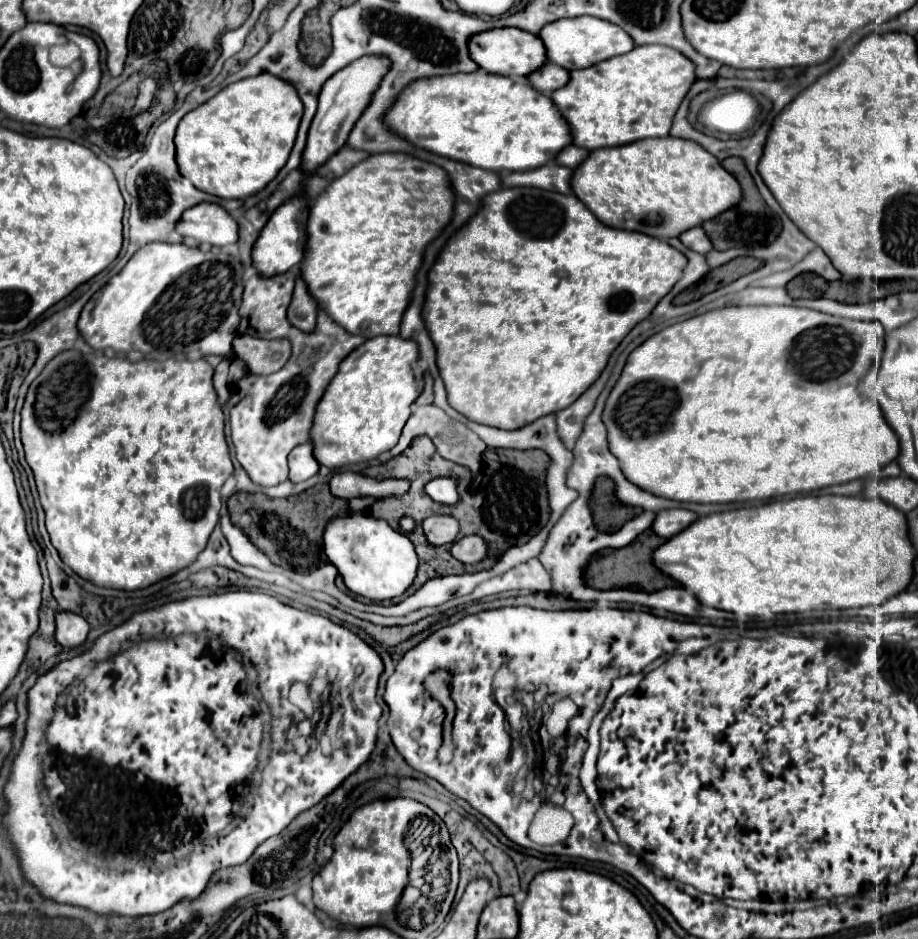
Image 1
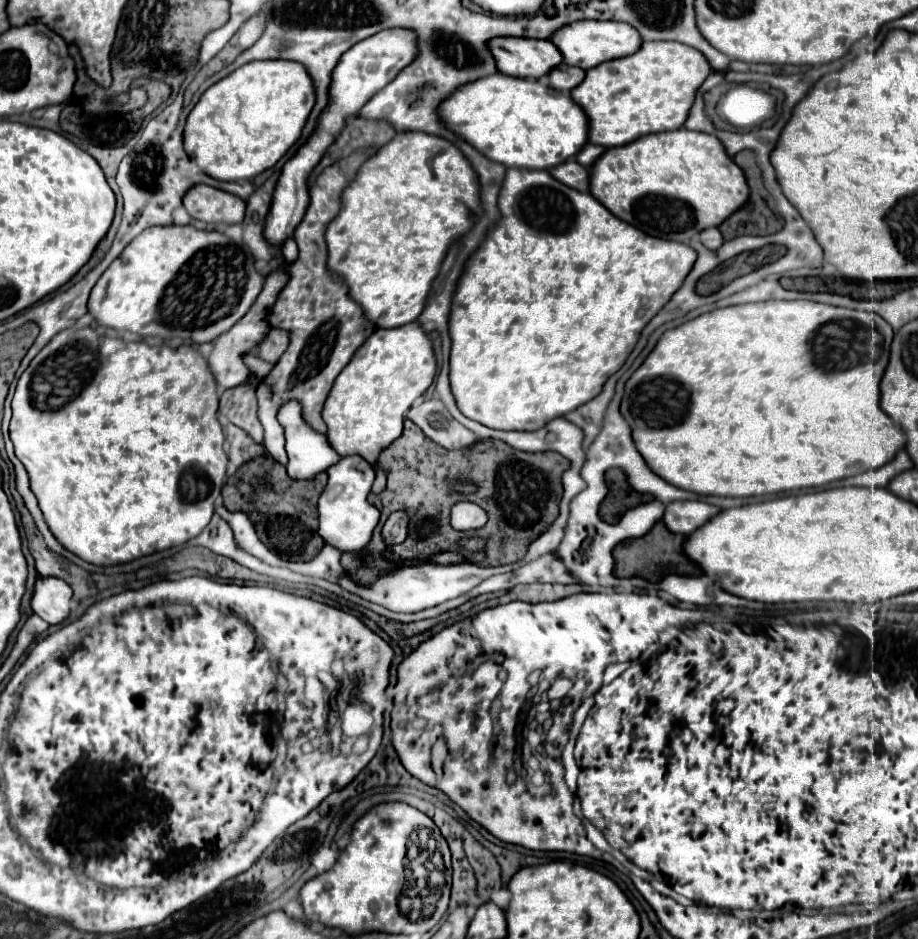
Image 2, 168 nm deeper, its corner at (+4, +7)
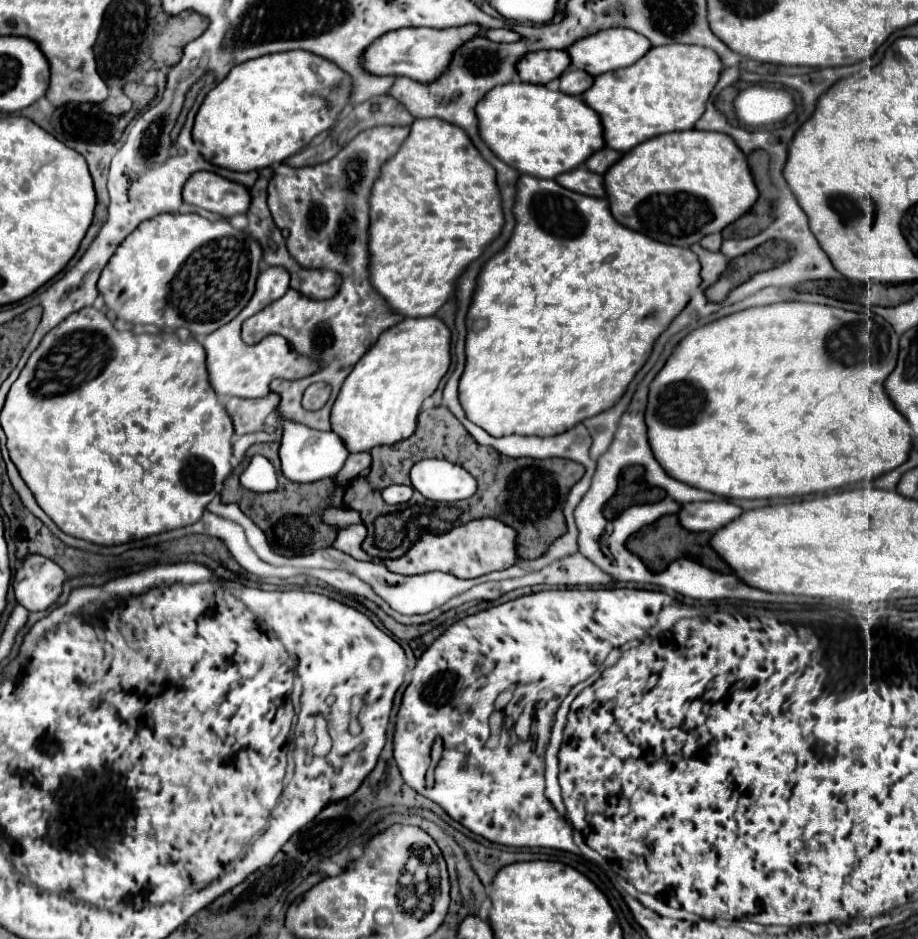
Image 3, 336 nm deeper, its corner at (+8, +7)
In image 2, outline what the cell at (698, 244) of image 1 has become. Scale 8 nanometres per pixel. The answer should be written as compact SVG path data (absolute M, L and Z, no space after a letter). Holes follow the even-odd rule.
M708 228L708 230L702 230L702 232L700 232L700 242L702 242L706 248L710 248L710 250L718 250L718 248L722 246L724 238L722 238L722 234L720 234L718 228Z

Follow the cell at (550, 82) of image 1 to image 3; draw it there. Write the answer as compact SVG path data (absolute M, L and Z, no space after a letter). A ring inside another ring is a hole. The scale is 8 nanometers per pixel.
M566 70L558 80L560 80L560 92L572 94L572 96L582 94L594 82L594 78L590 74L586 74L584 70Z

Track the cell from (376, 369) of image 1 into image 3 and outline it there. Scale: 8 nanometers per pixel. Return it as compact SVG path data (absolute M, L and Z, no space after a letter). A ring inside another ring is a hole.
M404 318L386 332L354 364L342 382L330 412L336 432L348 452L370 452L374 446L388 446L406 440L416 430L416 416L422 402L436 390L450 366L450 330L442 320Z

